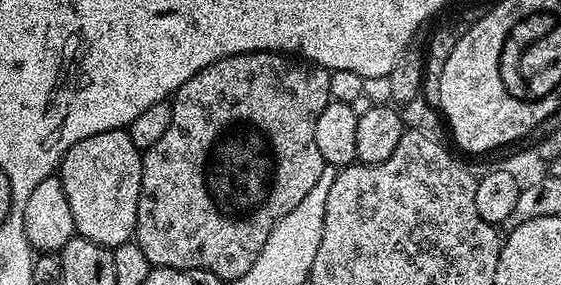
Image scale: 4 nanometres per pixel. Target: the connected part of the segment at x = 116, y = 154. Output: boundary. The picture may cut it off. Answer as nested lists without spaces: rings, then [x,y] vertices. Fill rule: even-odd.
[[[121,128],[84,138],[66,151],[60,165],[60,179],[68,206],[72,206],[77,235],[111,250],[131,243],[138,221],[142,157],[129,131]]]

